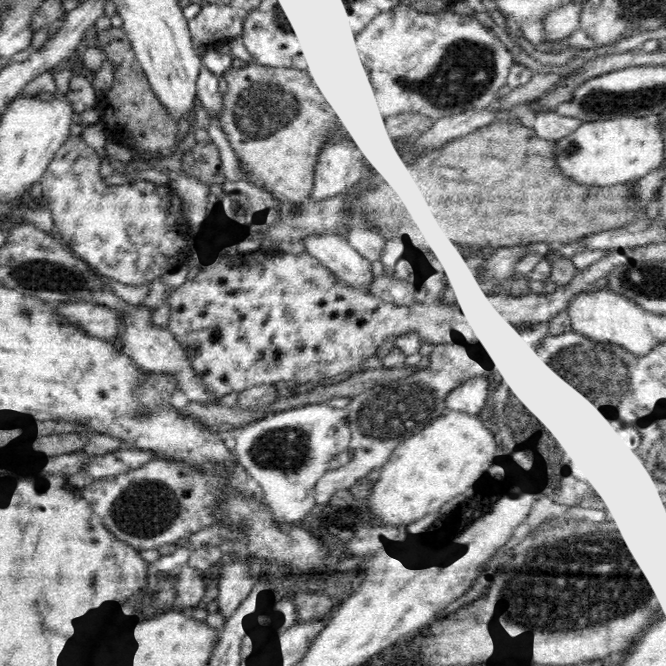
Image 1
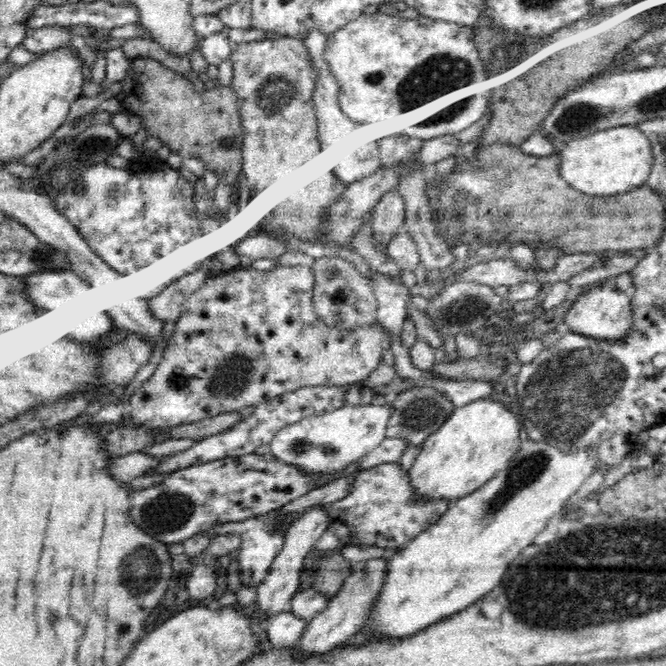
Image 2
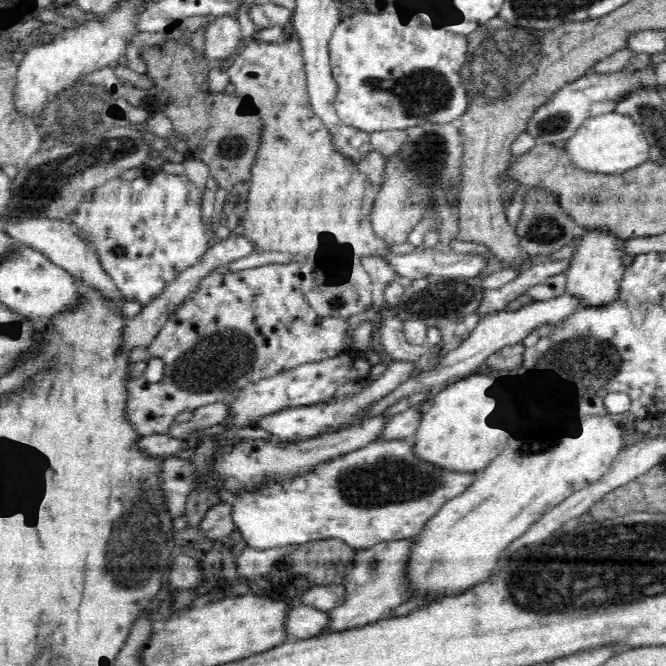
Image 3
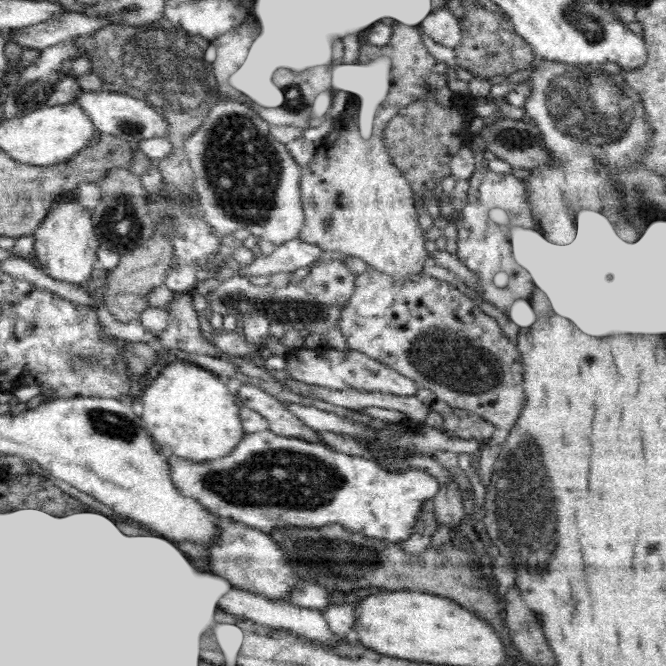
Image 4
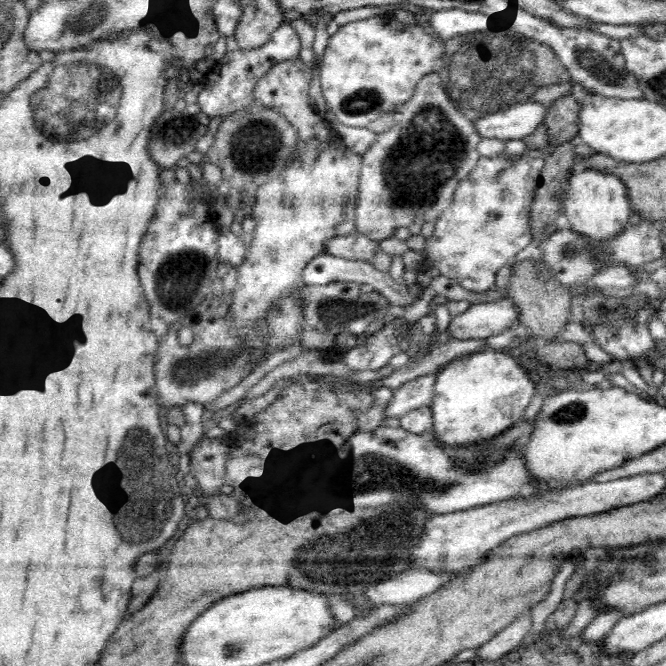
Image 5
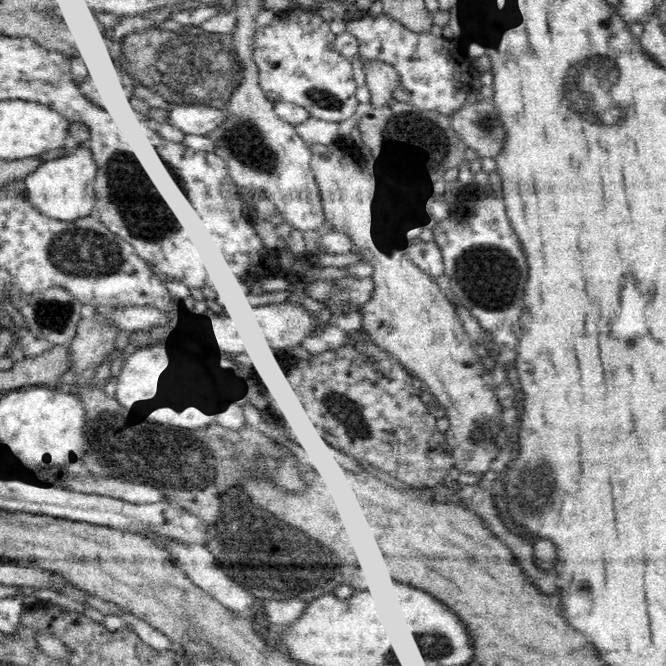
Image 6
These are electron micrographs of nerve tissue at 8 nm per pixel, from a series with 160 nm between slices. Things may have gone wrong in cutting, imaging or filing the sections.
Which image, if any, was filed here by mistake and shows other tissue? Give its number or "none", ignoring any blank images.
none

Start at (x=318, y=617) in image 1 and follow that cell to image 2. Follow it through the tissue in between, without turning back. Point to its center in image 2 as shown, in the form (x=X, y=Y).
(x=332, y=570)

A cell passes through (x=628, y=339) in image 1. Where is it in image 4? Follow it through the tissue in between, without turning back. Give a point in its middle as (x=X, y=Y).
(x=66, y=245)

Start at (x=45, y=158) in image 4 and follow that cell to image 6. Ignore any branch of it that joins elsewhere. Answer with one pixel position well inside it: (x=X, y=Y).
(x=10, y=130)

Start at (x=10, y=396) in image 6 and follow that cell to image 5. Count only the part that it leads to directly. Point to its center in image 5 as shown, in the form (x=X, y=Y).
(x=578, y=434)

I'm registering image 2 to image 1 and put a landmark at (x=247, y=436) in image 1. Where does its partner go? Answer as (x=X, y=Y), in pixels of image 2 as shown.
(x=278, y=439)

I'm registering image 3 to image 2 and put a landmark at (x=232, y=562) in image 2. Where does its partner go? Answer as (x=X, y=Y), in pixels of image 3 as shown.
(x=229, y=556)

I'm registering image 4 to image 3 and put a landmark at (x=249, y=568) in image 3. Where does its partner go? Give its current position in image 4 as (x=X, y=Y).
(x=416, y=568)

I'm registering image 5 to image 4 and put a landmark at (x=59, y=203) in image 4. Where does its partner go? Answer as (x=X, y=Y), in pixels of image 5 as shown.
(x=606, y=203)

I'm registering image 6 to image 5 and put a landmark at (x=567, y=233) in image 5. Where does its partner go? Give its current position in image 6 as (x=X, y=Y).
(x=95, y=235)

